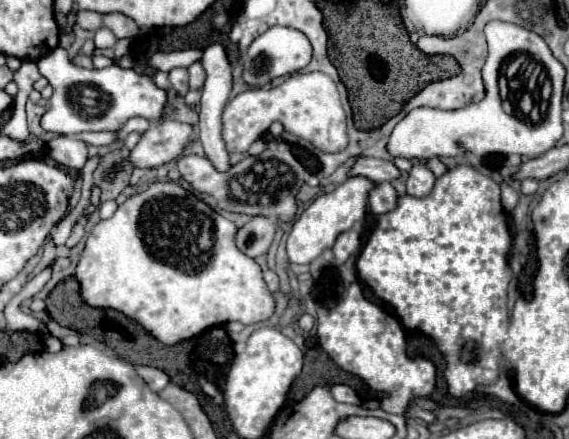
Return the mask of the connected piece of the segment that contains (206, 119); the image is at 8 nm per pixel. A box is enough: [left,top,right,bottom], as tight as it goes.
[199,42,233,172]

